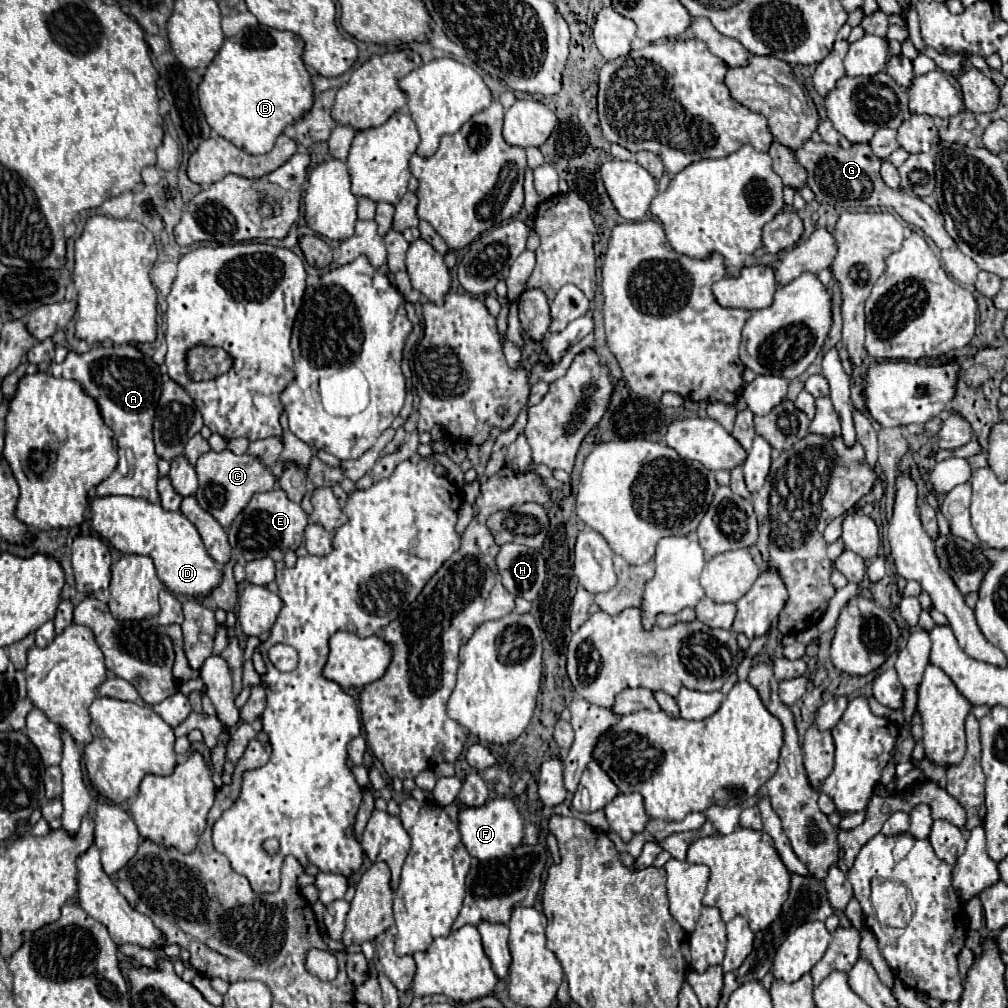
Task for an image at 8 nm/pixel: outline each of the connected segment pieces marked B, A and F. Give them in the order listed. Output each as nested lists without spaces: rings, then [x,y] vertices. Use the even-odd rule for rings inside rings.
[[[264,25],[228,37],[198,85],[200,109],[212,131],[252,155],[268,153],[284,127],[298,121],[314,101],[312,81],[300,57],[302,45],[298,35]]]
[[[98,345],[90,349],[88,353],[76,353],[70,351],[66,359],[56,367],[52,361],[46,367],[46,373],[56,377],[62,375],[64,379],[74,379],[82,385],[84,393],[90,395],[98,407],[104,423],[114,431],[114,439],[118,443],[118,457],[120,463],[114,469],[114,473],[102,481],[96,487],[96,495],[130,495],[130,497],[142,497],[150,503],[159,500],[156,483],[158,483],[158,455],[154,451],[154,441],[152,441],[152,421],[154,421],[154,411],[156,403],[162,391],[162,379],[160,379],[160,369],[158,365],[144,355],[138,347],[134,345]],[[132,449],[136,457],[136,469],[134,475],[126,475],[126,457],[124,451]]]
[[[506,797],[488,799],[480,807],[462,807],[458,811],[458,829],[462,835],[462,843],[468,849],[468,853],[480,861],[490,861],[496,857],[504,857],[512,853],[514,847],[518,847],[524,839],[524,825],[518,815],[516,805]]]

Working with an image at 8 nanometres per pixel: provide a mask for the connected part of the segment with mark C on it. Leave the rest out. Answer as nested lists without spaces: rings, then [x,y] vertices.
[[[230,449],[224,451],[208,451],[204,455],[200,455],[198,463],[196,463],[196,473],[198,473],[198,491],[194,493],[198,505],[208,511],[212,517],[216,517],[216,521],[228,529],[230,523],[234,521],[234,517],[246,507],[246,503],[250,501],[250,497],[254,493],[262,493],[262,491],[270,491],[276,487],[278,477],[260,461],[260,457],[256,455],[234,455]]]

